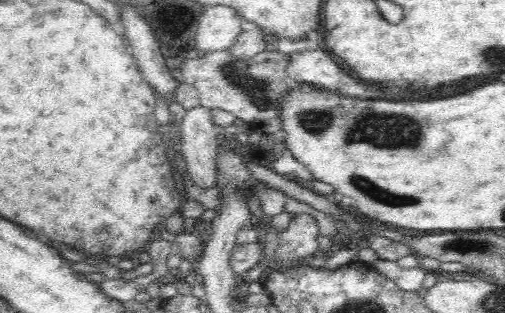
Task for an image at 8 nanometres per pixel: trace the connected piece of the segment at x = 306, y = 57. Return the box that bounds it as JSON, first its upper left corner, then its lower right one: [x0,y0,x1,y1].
[285,48,374,99]

